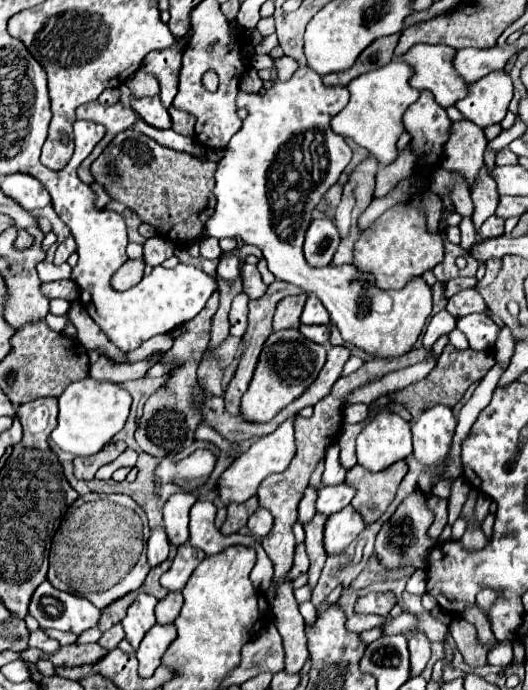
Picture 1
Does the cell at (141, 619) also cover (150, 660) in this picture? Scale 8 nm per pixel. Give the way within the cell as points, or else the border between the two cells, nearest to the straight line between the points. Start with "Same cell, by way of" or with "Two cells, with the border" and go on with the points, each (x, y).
Two cells, with the border (136, 650), (140, 647), (141, 641), (149, 632), (149, 629), (156, 624)

